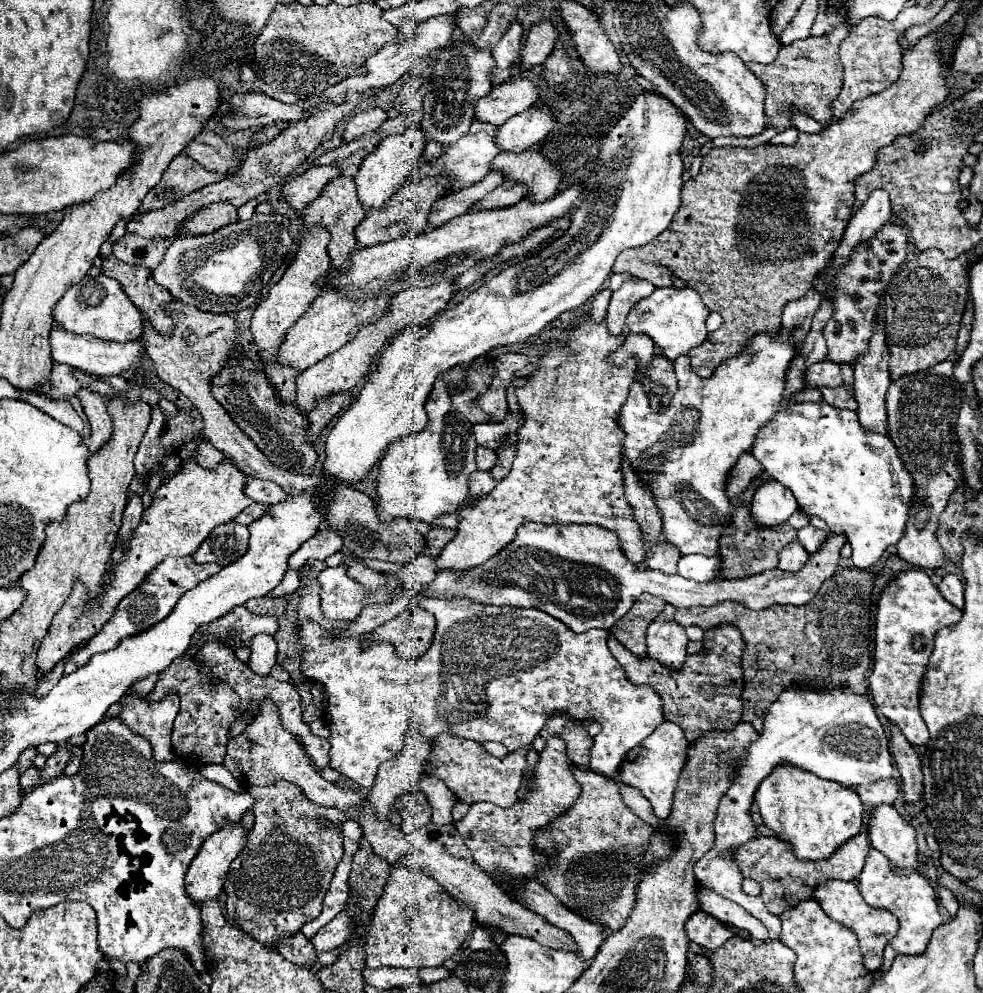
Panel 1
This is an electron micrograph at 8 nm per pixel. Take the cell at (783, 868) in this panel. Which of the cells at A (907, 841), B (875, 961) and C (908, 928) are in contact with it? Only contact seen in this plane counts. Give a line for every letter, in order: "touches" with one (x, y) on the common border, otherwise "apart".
A: touches (867, 837)
B: touches (827, 882)
C: touches (864, 863)

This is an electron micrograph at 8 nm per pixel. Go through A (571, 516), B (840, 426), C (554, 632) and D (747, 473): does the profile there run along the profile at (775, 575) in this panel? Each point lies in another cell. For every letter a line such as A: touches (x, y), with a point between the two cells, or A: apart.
A: touches (591, 524)
B: touches (841, 533)
C: touches (511, 606)
D: apart

